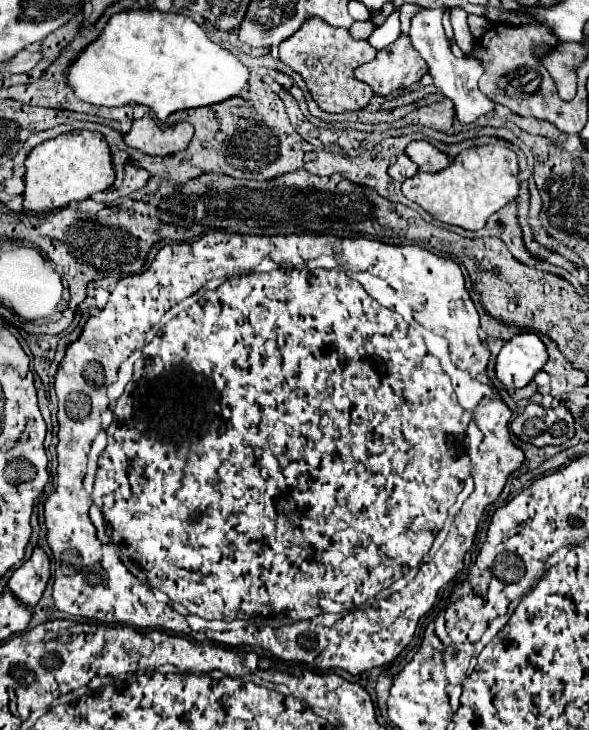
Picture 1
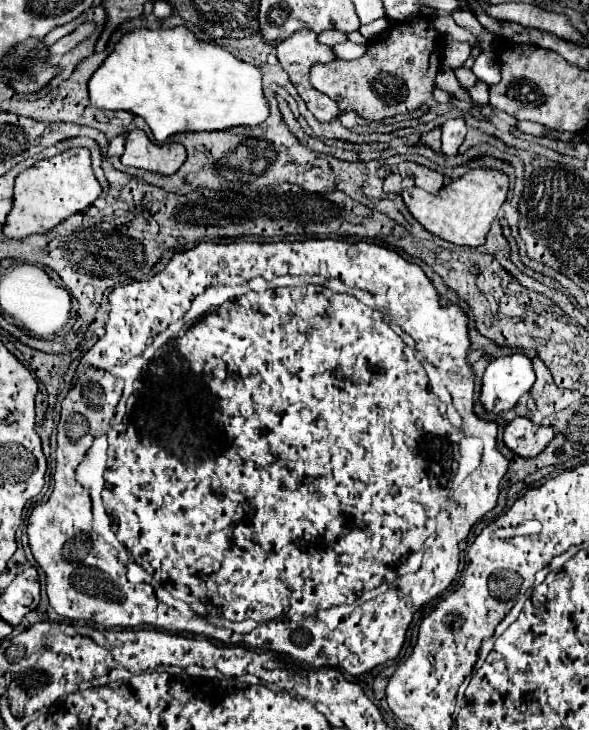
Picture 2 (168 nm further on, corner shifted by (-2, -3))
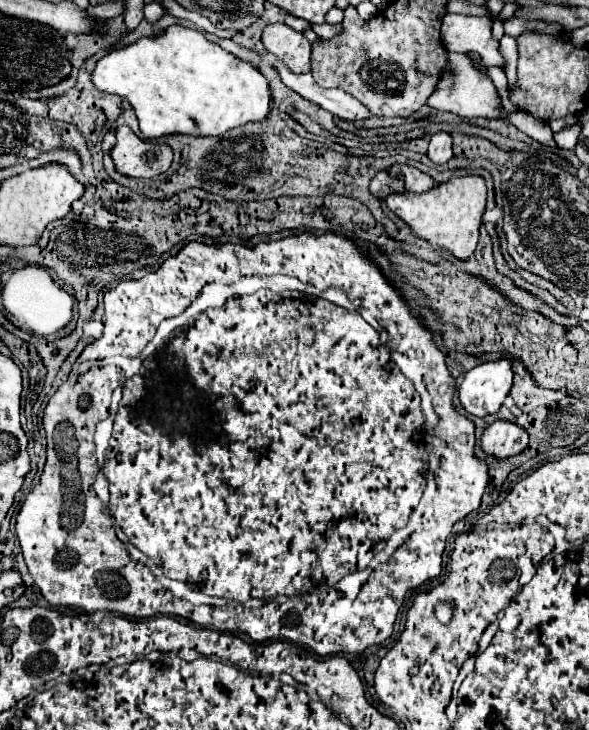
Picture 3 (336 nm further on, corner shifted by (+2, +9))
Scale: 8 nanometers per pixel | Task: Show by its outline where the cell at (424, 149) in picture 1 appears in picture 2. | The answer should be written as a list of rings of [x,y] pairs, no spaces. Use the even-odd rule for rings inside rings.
[[[408,160],[400,162],[398,164],[398,172],[402,176],[412,176],[414,182],[416,182],[416,186],[424,188],[430,194],[436,194],[442,188],[442,184],[444,184],[444,174],[442,172],[426,168],[426,166],[416,164],[416,162],[408,162]]]

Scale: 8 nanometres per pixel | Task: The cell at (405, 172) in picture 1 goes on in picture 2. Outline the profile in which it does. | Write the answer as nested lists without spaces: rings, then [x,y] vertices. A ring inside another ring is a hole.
[[[388,174],[384,180],[384,192],[394,192],[400,194],[406,188],[412,188],[414,180],[412,178],[402,178],[400,174]]]

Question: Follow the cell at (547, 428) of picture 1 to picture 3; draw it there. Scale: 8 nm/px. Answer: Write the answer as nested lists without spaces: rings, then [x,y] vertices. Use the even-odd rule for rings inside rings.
[[[496,420],[484,430],[480,438],[480,446],[488,456],[500,460],[500,458],[520,454],[528,446],[528,434],[512,422]]]

